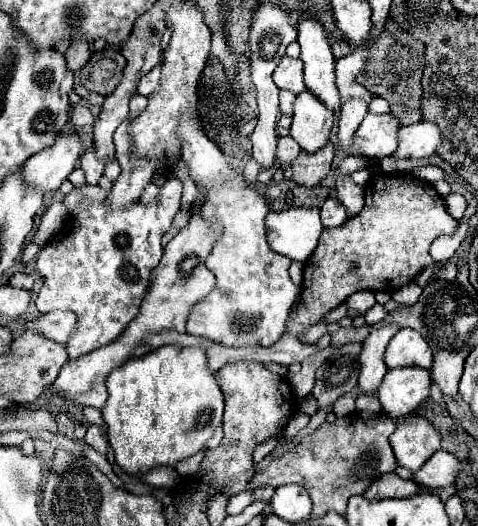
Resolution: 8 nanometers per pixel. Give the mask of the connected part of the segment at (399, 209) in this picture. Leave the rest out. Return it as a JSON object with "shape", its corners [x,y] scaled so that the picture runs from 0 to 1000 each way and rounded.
{"shape":[[[862,331],[774,335],[774,342],[762,354],[762,365],[766,365],[766,392],[757,395],[757,407],[728,414],[715,430],[703,430],[699,437],[678,433],[669,464],[661,468],[657,483],[640,494],[628,578],[623,589],[603,601],[598,635],[632,643],[632,635],[649,624],[649,616],[669,612],[682,593],[724,574],[724,567],[749,551],[782,551],[782,555],[837,551],[841,544],[862,536],[891,506],[908,506],[908,494],[900,487],[904,456],[925,445],[950,445],[958,437],[962,422],[937,407],[933,380],[908,361],[904,350]]]}

